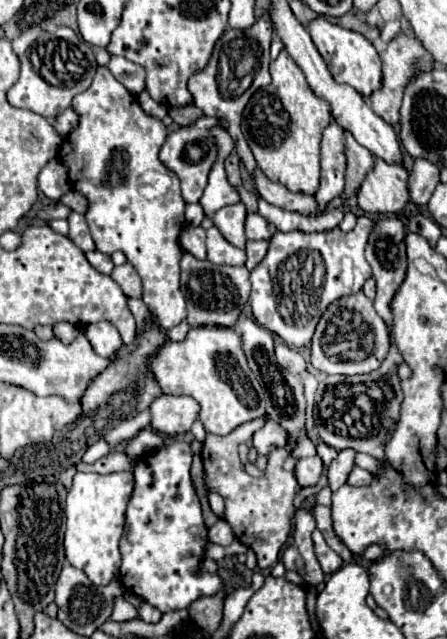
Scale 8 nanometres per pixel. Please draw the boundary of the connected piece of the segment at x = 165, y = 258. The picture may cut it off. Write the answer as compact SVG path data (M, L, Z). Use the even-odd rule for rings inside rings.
M98 66L96 76L94 76L90 88L74 96L72 108L74 108L74 112L78 114L80 120L78 120L78 128L74 128L72 134L68 134L68 138L66 138L64 144L62 144L62 160L64 160L64 164L68 166L68 174L70 174L70 182L72 182L74 190L82 192L82 194L88 198L88 202L90 202L90 204L88 204L88 212L86 212L86 222L88 222L92 240L94 240L94 244L96 244L96 250L102 252L102 254L112 254L114 250L122 250L122 252L126 254L128 262L136 268L138 276L142 278L142 292L144 292L144 298L142 298L142 300L144 300L146 306L160 318L162 328L170 330L172 326L176 326L176 324L180 324L182 320L186 320L186 302L184 302L184 296L180 294L180 282L178 282L178 278L180 278L180 258L182 258L182 250L180 250L180 244L178 244L178 234L180 234L180 230L184 228L186 218L184 218L184 200L180 198L180 180L176 178L176 174L168 172L166 166L160 166L160 160L158 160L158 152L160 152L160 146L164 144L164 140L166 140L166 136L168 136L168 130L166 130L166 126L162 124L162 120L158 120L158 118L154 118L154 116L148 116L148 114L140 108L138 98L132 96L132 94L110 74L110 70L104 68L104 66Z

